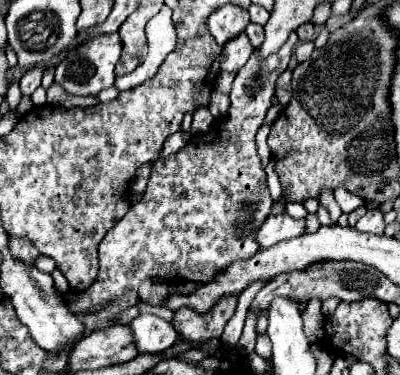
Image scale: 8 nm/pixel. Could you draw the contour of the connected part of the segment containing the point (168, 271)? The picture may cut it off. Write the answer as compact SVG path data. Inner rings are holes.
M291 32L287 44L275 54L271 54L267 60L259 60L259 52L255 50L251 60L237 72L233 80L233 88L229 92L231 106L227 112L229 120L219 120L213 130L207 134L193 136L185 148L181 148L177 154L171 154L167 158L161 158L153 164L151 178L147 184L147 190L139 202L135 202L129 212L113 226L111 232L103 238L99 246L99 276L91 288L77 294L75 302L69 302L69 310L75 312L83 322L87 322L87 328L101 330L107 326L113 326L111 318L115 318L121 310L137 304L137 286L145 278L155 280L173 280L183 278L189 282L203 282L209 280L219 268L225 268L231 264L231 260L253 256L259 250L259 244L255 240L257 230L261 228L263 220L271 214L273 198L267 188L267 174L261 166L261 158L255 148L255 134L261 128L265 114L271 106L271 98L275 92L275 82L281 72L285 72L291 52L297 44L297 34ZM99 302L111 302L107 308L89 312L89 308L99 306Z

